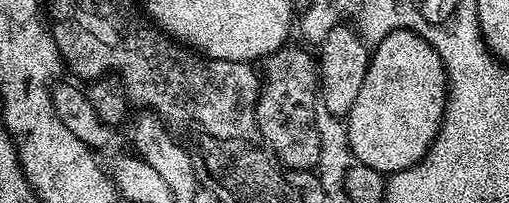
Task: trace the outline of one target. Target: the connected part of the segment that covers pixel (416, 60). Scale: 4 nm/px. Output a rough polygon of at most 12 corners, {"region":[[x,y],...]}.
{"region":[[413,30],[373,47],[345,119],[387,176],[434,145],[446,69]]}

